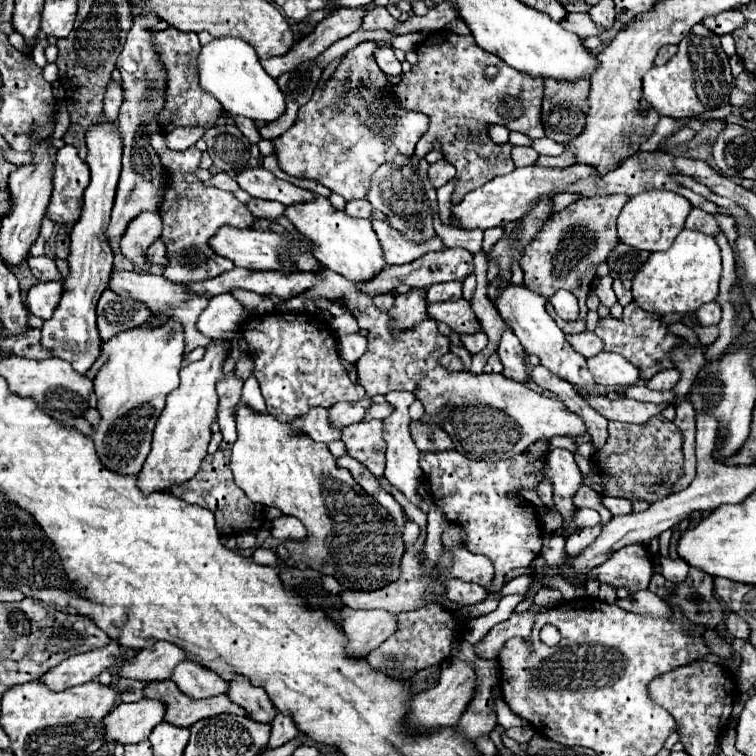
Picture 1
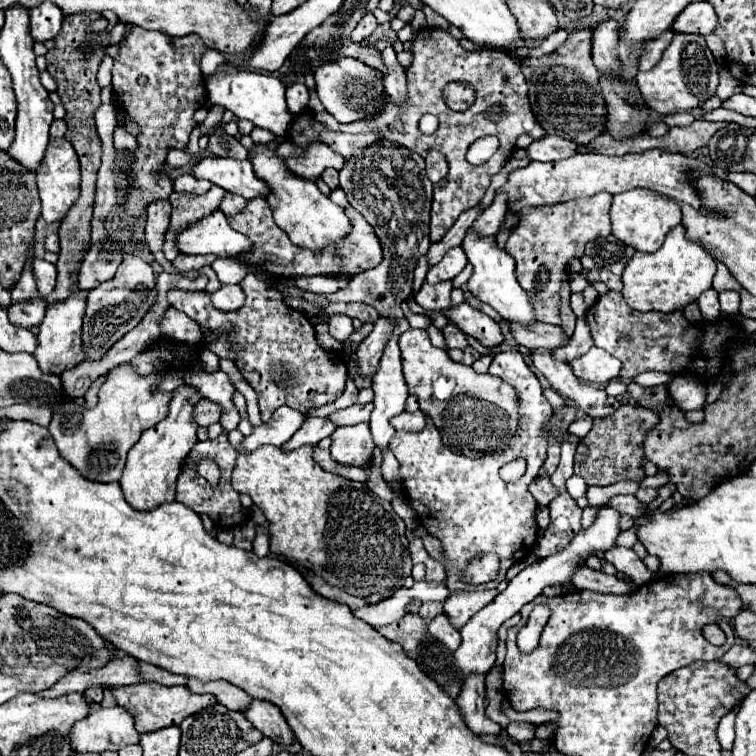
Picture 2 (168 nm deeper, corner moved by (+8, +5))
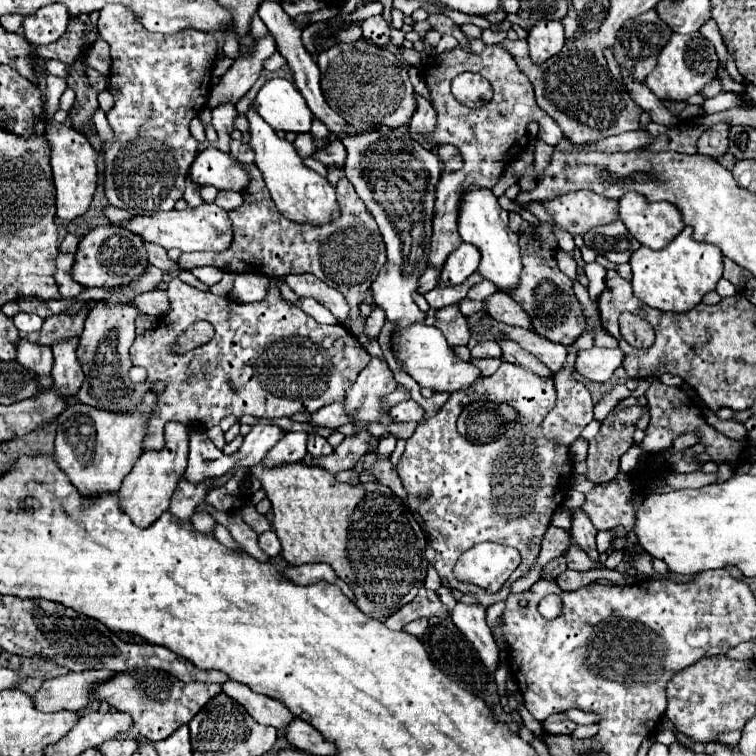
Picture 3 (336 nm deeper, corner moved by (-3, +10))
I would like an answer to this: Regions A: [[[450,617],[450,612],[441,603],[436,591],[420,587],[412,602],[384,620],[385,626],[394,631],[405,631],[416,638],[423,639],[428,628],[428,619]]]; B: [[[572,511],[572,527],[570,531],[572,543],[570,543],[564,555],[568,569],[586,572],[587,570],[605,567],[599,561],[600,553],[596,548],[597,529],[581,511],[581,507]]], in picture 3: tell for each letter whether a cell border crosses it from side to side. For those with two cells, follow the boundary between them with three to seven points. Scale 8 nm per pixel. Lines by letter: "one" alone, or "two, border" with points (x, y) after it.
A: two, border (427, 619), (418, 617), (410, 621), (403, 628), (404, 630)
B: two, border (572, 543), (576, 543), (592, 560), (599, 562)

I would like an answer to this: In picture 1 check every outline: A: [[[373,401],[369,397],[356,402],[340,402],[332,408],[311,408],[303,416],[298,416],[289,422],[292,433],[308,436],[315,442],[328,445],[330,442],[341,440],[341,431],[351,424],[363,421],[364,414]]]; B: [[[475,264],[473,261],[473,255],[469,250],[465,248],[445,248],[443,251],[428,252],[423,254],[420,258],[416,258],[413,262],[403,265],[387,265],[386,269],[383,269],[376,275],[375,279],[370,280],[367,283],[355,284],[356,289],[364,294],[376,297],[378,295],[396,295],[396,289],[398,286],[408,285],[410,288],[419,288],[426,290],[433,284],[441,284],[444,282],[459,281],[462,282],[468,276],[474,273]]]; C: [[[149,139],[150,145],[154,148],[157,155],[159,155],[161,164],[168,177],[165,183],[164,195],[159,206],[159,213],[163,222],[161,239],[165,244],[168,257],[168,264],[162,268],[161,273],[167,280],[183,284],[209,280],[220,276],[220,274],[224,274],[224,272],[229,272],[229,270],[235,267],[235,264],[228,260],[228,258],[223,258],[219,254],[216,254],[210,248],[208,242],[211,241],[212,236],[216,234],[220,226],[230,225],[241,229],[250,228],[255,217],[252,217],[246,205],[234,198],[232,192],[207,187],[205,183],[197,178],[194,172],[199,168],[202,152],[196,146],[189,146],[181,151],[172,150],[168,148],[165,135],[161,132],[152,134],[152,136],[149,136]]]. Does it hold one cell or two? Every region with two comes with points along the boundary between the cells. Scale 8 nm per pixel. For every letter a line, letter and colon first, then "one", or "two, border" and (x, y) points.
A: two, border (328, 409), (327, 419), (340, 431)
B: one
C: one

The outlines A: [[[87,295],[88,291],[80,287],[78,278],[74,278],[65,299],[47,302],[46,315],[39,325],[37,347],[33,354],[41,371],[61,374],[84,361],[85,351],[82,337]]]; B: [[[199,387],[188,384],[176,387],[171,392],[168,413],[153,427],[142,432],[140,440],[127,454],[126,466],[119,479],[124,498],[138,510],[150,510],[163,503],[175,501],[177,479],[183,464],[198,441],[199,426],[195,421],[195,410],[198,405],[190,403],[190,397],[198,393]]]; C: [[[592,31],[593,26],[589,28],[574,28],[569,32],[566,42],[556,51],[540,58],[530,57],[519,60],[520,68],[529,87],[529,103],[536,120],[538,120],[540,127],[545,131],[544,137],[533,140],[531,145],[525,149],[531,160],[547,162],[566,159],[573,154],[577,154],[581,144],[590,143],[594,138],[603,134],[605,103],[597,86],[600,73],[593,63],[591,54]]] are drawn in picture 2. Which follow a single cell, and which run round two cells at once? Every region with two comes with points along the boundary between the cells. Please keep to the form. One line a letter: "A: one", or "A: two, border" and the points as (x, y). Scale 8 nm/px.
A: one
B: one
C: two, border (545, 134), (557, 135), (567, 140), (572, 140), (579, 145)

